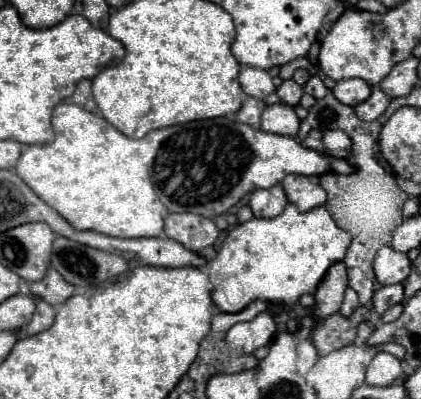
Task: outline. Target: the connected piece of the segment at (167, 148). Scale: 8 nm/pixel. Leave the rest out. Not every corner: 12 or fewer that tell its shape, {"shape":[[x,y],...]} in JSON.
{"shape":[[71,102],[16,174],[75,230],[167,238],[345,158],[227,116],[135,140]]}

